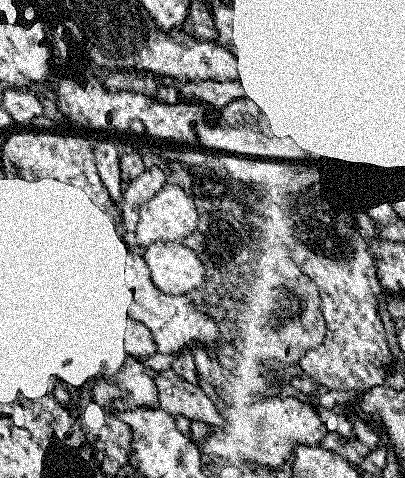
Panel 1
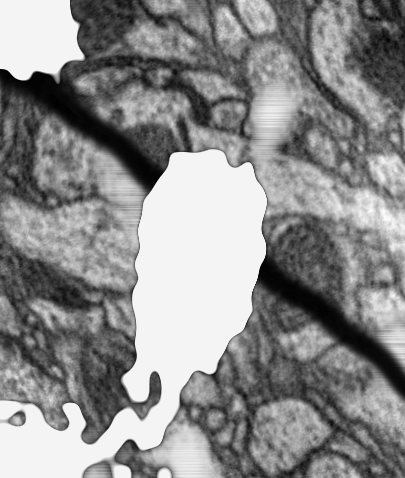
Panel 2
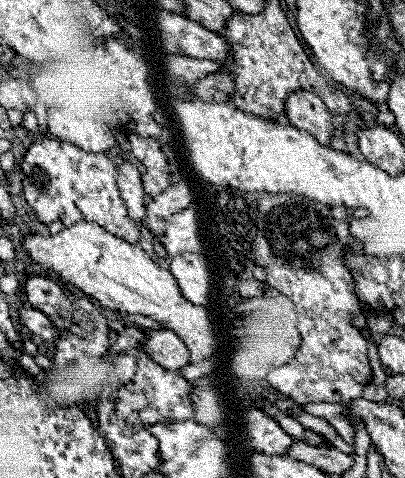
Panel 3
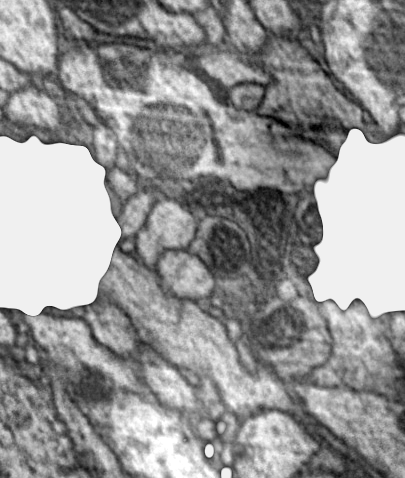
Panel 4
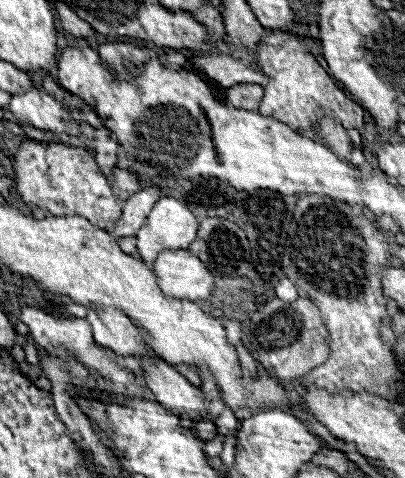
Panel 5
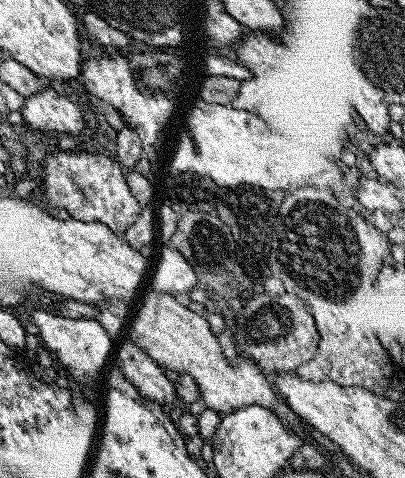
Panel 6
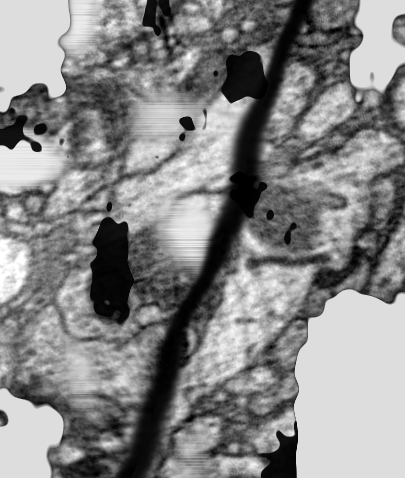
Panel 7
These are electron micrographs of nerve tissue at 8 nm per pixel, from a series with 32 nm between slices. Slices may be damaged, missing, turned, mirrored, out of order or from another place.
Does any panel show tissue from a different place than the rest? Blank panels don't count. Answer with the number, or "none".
none

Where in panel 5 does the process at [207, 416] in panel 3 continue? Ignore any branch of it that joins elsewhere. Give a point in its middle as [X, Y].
[166, 384]

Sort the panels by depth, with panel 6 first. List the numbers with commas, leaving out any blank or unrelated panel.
6, 4, 5, 2, 7, 1, 3

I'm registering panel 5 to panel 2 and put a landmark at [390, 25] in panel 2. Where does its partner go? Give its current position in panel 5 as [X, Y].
[398, 16]

